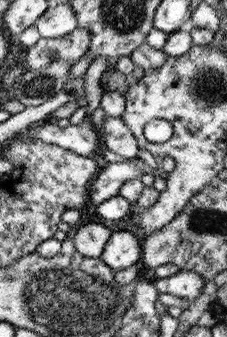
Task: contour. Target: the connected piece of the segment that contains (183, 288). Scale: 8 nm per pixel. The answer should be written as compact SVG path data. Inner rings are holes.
M180 270L171 277L153 281L159 293L170 293L191 303L201 295L206 280L194 271Z

